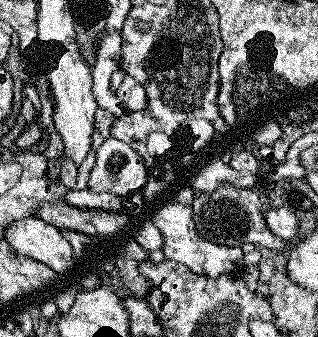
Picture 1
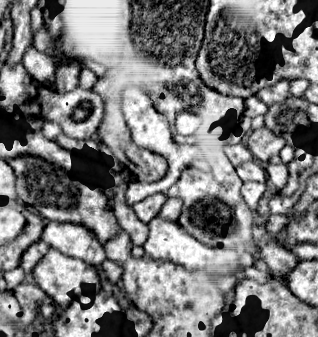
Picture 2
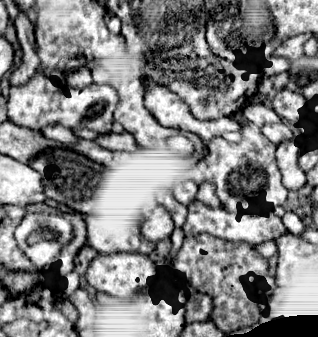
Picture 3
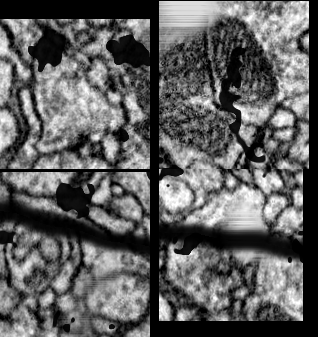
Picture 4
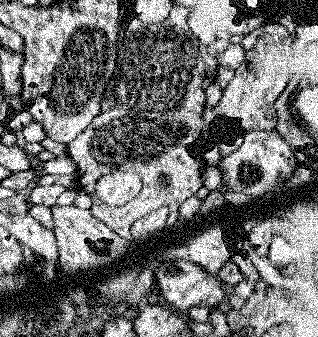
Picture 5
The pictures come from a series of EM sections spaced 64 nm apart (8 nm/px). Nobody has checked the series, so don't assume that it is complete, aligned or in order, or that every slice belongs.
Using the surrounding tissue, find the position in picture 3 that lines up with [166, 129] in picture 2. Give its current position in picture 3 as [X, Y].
[185, 108]

